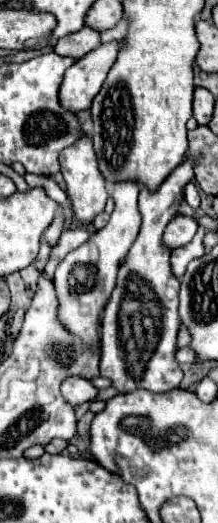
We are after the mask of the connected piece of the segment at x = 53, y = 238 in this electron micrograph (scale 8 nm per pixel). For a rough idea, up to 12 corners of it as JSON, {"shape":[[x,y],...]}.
{"shape":[[58,213],[52,225],[46,229],[50,245],[58,243],[64,217]]}

